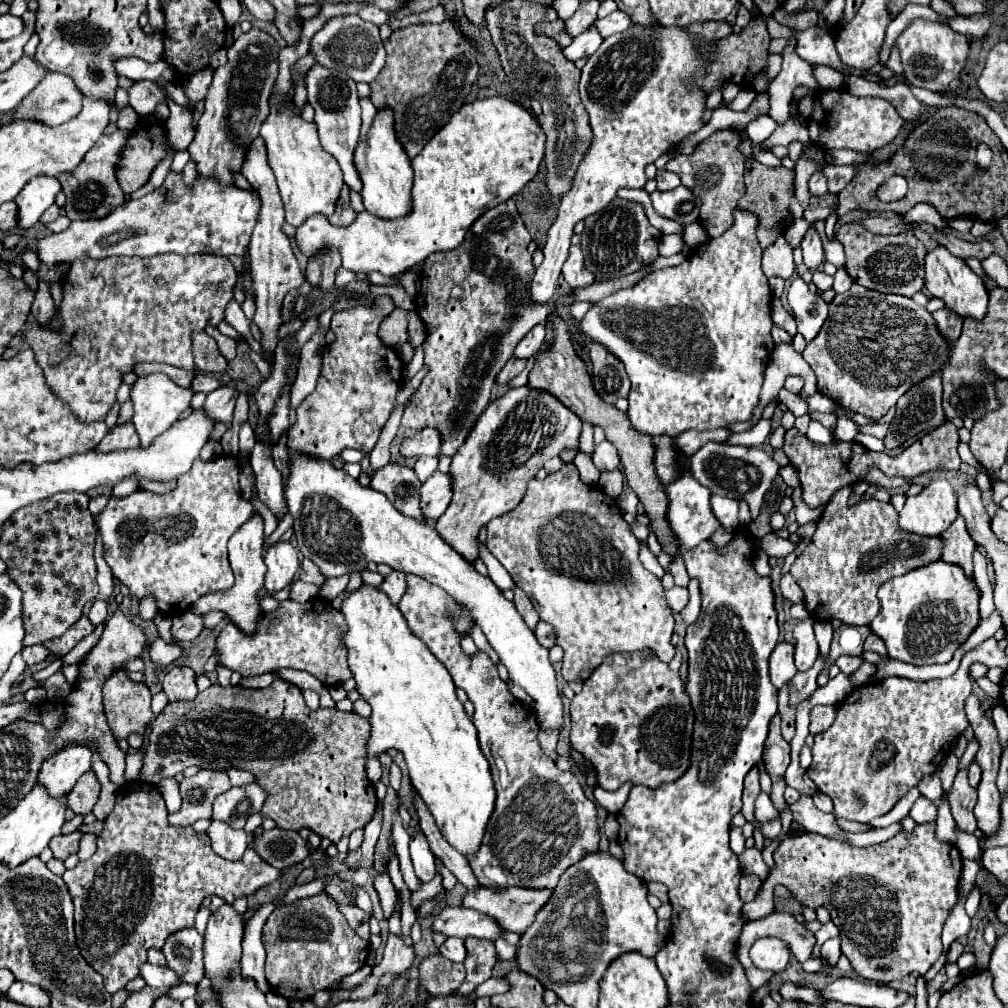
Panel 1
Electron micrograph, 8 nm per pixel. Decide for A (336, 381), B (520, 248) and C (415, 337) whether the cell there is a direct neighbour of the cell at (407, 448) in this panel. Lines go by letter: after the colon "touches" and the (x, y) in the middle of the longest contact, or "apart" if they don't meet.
A: apart
B: touches (439, 435)
C: apart

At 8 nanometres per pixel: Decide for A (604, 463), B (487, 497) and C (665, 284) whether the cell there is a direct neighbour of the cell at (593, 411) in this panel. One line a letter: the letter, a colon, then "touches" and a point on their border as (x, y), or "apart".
A: touches (616, 450)
B: touches (558, 400)
C: touches (637, 430)

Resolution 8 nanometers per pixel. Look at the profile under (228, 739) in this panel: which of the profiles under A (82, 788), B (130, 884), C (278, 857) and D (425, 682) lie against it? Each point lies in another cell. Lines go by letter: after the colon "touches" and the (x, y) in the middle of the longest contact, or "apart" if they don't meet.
A: apart
B: touches (149, 783)
C: touches (288, 829)
D: touches (368, 740)

